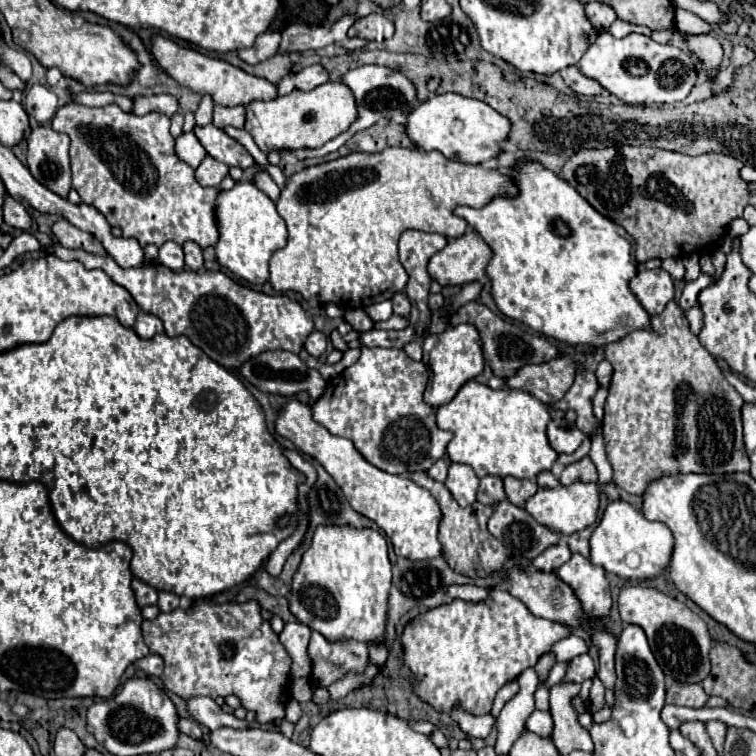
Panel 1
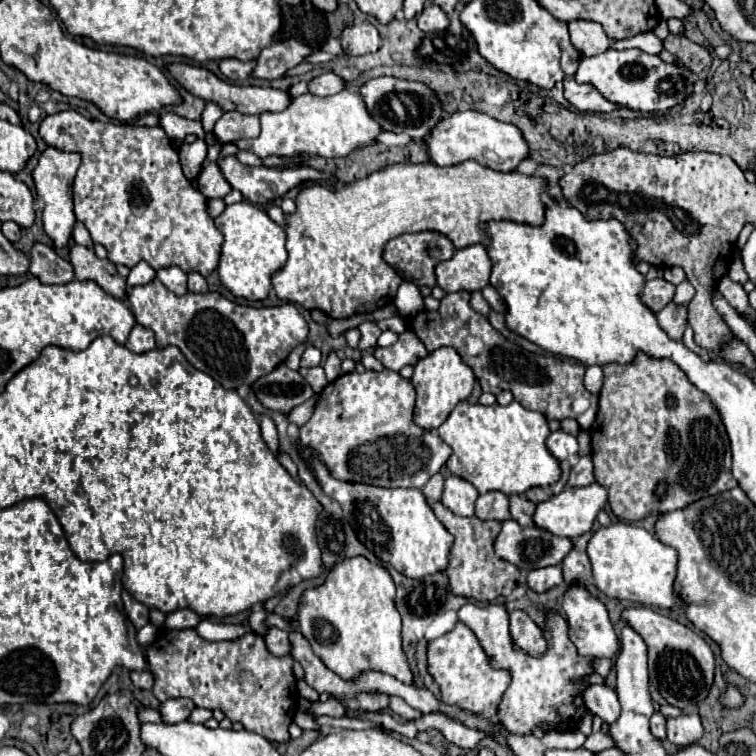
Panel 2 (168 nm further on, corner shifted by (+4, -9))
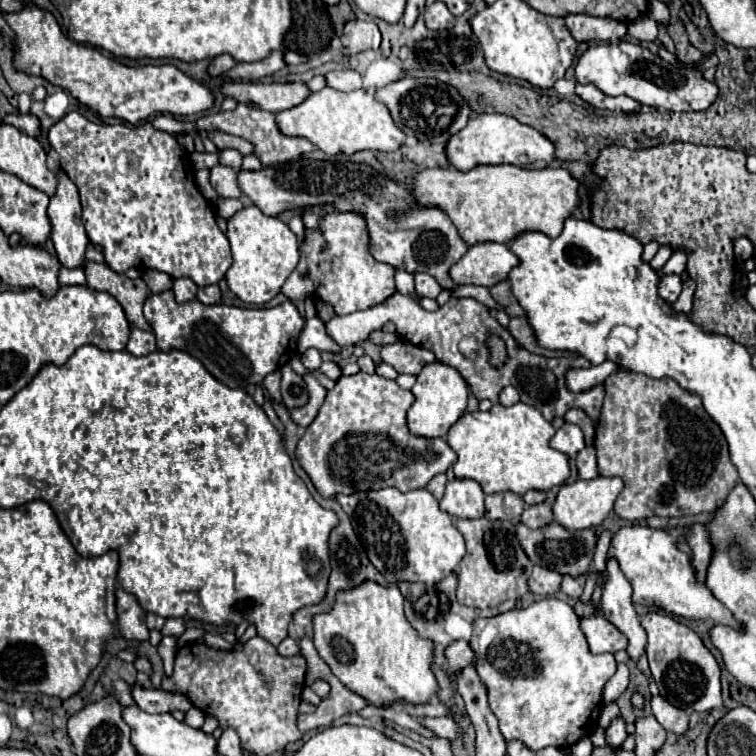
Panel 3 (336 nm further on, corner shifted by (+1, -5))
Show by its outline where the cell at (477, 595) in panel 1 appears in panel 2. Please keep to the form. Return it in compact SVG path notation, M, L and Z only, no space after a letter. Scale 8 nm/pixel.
M490 602L490 604L464 604L458 610L458 618L474 630L480 644L484 646L486 654L490 654L494 660L494 668L506 668L512 674L512 682L508 690L502 696L502 702L498 706L498 720L502 726L516 734L528 734L534 730L534 726L540 726L540 722L548 722L550 728L556 730L574 730L578 720L586 714L586 706L582 702L582 690L584 686L572 684L572 678L586 676L592 670L592 658L578 656L576 646L568 638L568 624L564 618L554 614L552 610L546 614L546 640L548 640L548 652L542 658L532 658L524 654L522 650L512 648L510 632L508 632L508 612L502 604Z

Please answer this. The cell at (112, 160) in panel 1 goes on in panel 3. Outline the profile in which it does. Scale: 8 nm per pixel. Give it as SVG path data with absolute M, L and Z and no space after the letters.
M69 112L65 114L51 130L49 130L49 142L51 146L55 148L55 152L59 154L61 158L61 170L71 178L71 182L77 186L79 190L79 196L81 196L81 206L83 206L83 224L85 224L85 230L87 230L87 236L89 240L95 244L95 246L101 246L103 248L103 254L105 254L105 260L109 264L109 268L113 268L115 272L125 272L129 268L137 268L137 270L143 270L143 268L149 268L149 270L159 270L159 272L165 272L169 274L171 278L191 278L197 286L209 286L209 284L219 284L219 280L225 276L225 272L229 270L231 266L231 250L229 250L229 240L227 236L219 230L217 226L217 214L211 206L209 200L203 198L203 194L197 190L195 186L195 172L193 172L193 166L191 162L187 160L185 152L179 148L177 140L167 134L167 132L161 132L161 130L155 130L149 122L143 122L143 124L137 124L137 126L125 126L125 124L117 124L117 126L107 126L107 124L93 124L89 120L85 120L79 112Z

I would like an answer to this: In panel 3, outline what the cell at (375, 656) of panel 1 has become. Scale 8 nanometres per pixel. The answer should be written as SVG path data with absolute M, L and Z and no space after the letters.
M423 718L421 724L427 726L429 730L433 730L439 738L445 738L451 742L461 736L461 728L457 726L457 722L453 718Z

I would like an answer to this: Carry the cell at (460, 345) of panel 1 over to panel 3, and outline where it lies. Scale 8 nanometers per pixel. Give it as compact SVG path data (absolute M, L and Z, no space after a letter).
M435 362L435 364L427 364L421 374L417 376L415 386L411 388L415 402L411 404L411 408L407 410L407 428L413 436L421 436L421 438L439 438L439 436L447 436L449 428L463 416L465 408L467 408L467 384L461 378L461 374L443 364L443 362Z

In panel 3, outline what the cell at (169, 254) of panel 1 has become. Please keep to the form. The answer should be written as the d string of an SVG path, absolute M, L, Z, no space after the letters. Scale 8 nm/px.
M177 278L173 282L173 294L175 294L175 300L179 304L195 300L195 296L197 296L197 284L193 280L189 280L189 278Z

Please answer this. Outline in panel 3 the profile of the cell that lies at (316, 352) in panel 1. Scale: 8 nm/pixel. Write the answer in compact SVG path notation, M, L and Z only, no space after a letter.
M311 348L305 354L301 354L301 362L303 362L303 366L307 370L317 370L321 366L321 354L319 354L319 350Z

